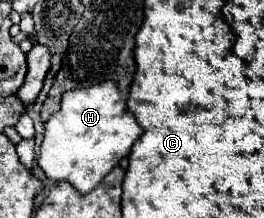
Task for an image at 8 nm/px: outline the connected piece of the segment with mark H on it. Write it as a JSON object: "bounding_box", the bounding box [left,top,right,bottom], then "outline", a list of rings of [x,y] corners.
{"bounding_box":[39,81,143,193],"outline":[[[111,81],[97,83],[93,87],[73,89],[63,95],[61,109],[45,123],[45,137],[39,149],[39,167],[53,181],[69,181],[79,193],[89,193],[95,189],[101,179],[131,151],[131,145],[143,135],[143,129],[137,125],[131,111],[127,111],[127,97]]]}

